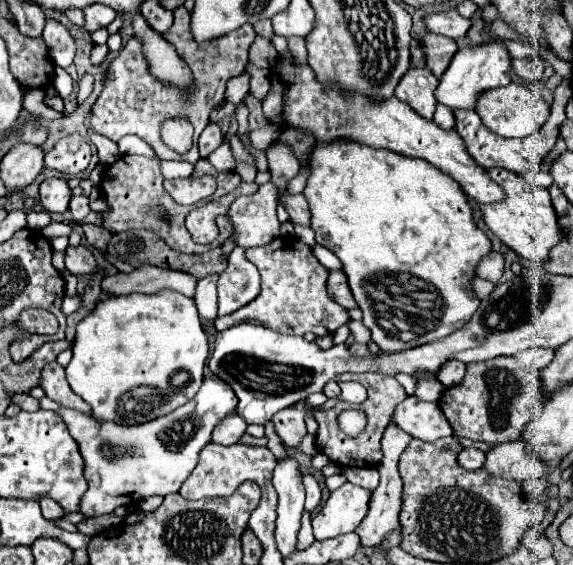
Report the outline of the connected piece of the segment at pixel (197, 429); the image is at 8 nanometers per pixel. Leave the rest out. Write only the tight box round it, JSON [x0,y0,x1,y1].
[41,373,237,517]

